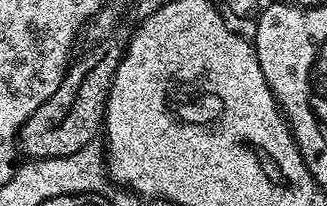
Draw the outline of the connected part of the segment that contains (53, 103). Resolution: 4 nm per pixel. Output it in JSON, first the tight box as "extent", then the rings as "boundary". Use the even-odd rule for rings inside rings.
{"extent":[17,32,126,160],"boundary":[[[116,32],[102,35],[78,60],[76,57],[59,82],[59,90],[55,90],[55,94],[51,94],[51,98],[47,98],[27,122],[23,122],[17,138],[22,157],[30,160],[61,158],[83,150],[98,139],[105,120],[105,103],[119,70],[119,62],[125,56],[126,33]]]}

